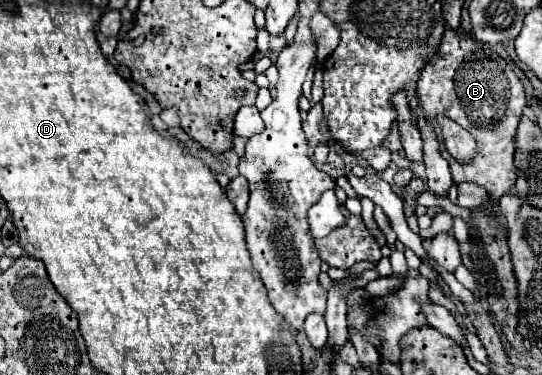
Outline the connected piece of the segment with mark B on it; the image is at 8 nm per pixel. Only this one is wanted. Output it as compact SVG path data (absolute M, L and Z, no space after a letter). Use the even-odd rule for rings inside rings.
M446 29L436 55L424 67L422 79L418 79L416 91L418 91L420 103L426 111L430 111L434 115L450 117L452 121L462 125L478 143L478 149L476 149L472 163L458 163L446 151L442 151L442 155L450 163L454 183L464 183L464 181L478 183L488 191L488 195L494 201L498 201L502 195L506 195L506 191L512 191L512 187L516 183L516 169L512 163L512 159L514 159L514 135L516 135L516 127L518 127L522 109L526 107L524 87L522 87L520 79L516 77L516 73L512 71L512 67L496 51L492 51L490 45L482 45L482 43L474 41L470 33Z

